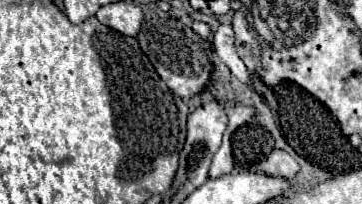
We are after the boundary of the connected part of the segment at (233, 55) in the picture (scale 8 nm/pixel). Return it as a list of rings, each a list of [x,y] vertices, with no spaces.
[[[219,25],[219,27],[213,31],[213,49],[215,49],[215,53],[219,55],[219,59],[231,69],[231,73],[233,73],[239,81],[243,81],[243,83],[247,85],[247,83],[249,83],[249,79],[247,79],[247,69],[245,69],[243,61],[239,59],[237,51],[235,51],[231,25]]]

